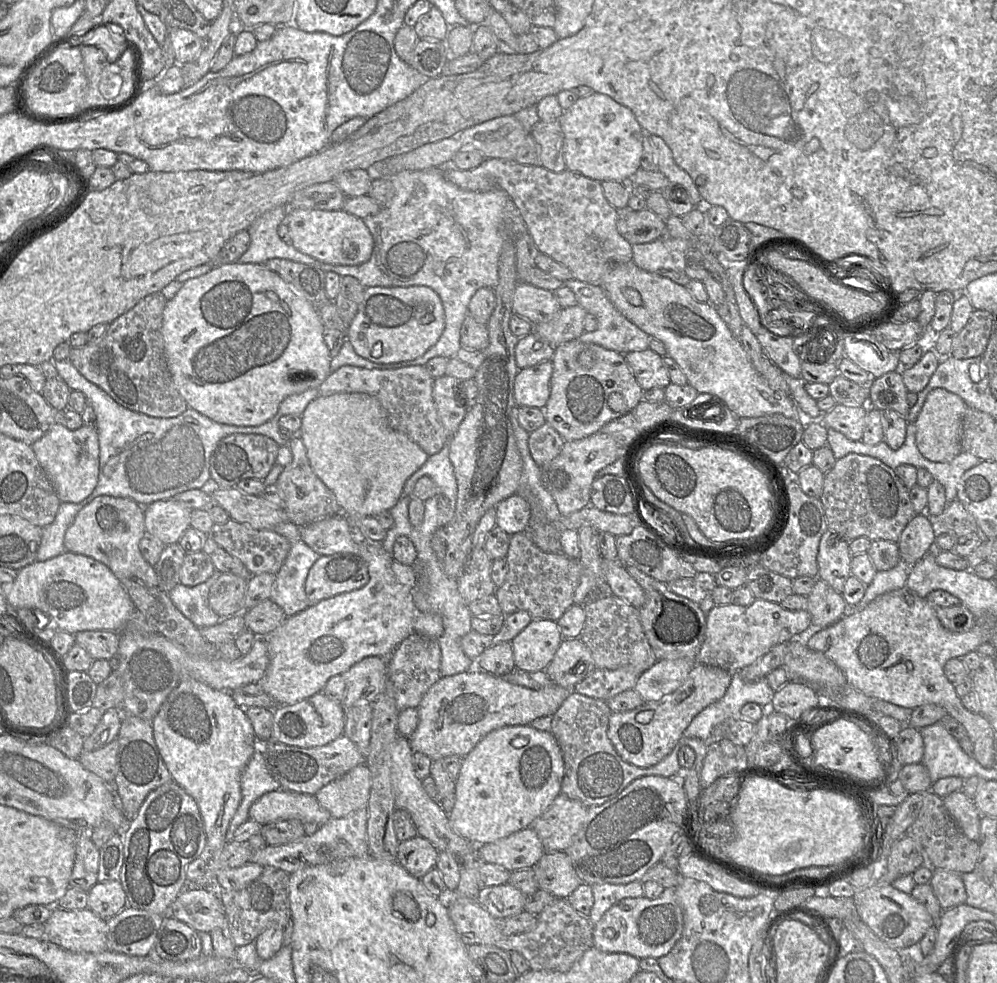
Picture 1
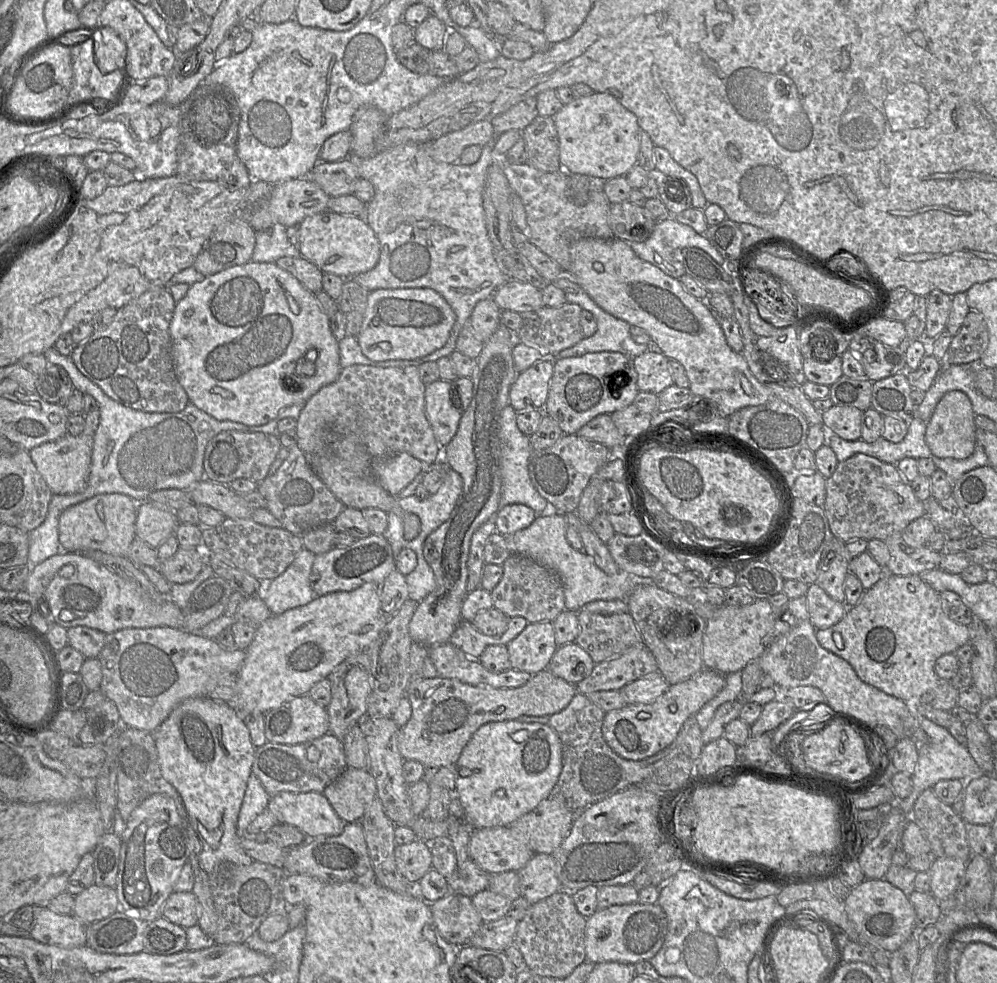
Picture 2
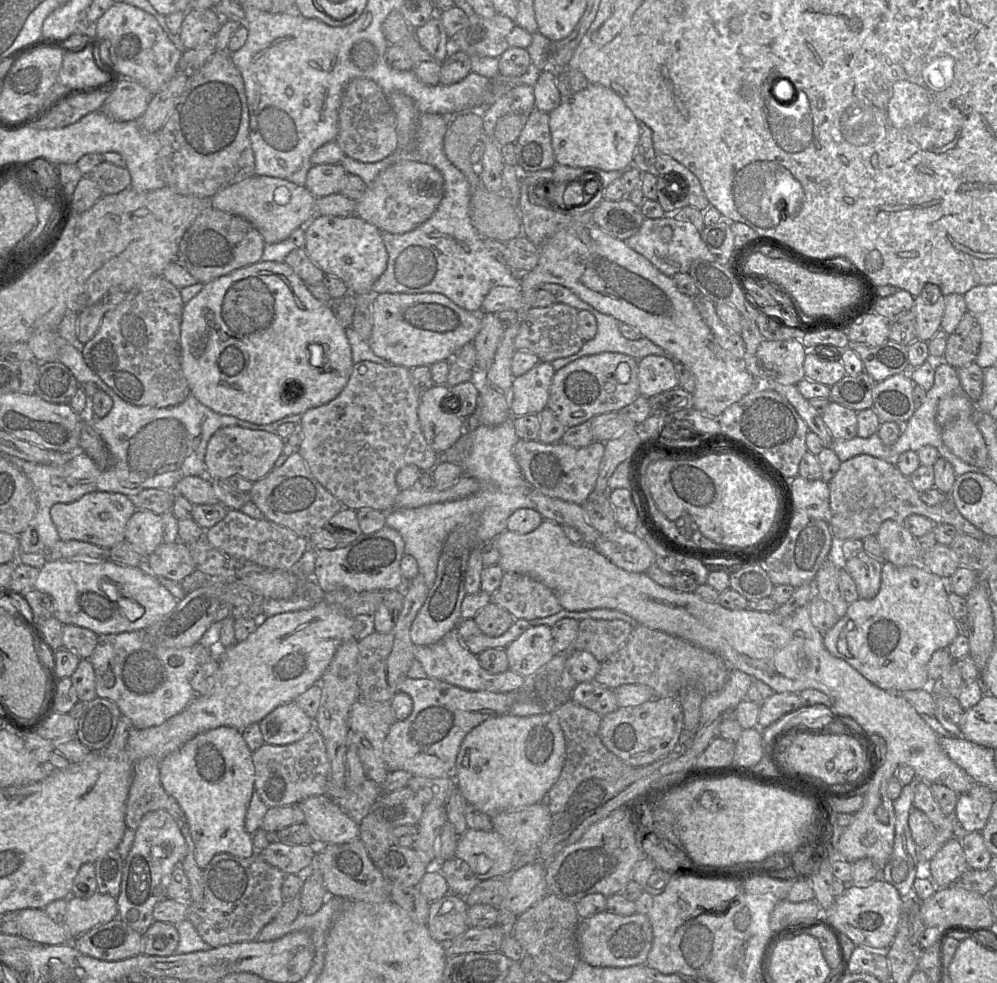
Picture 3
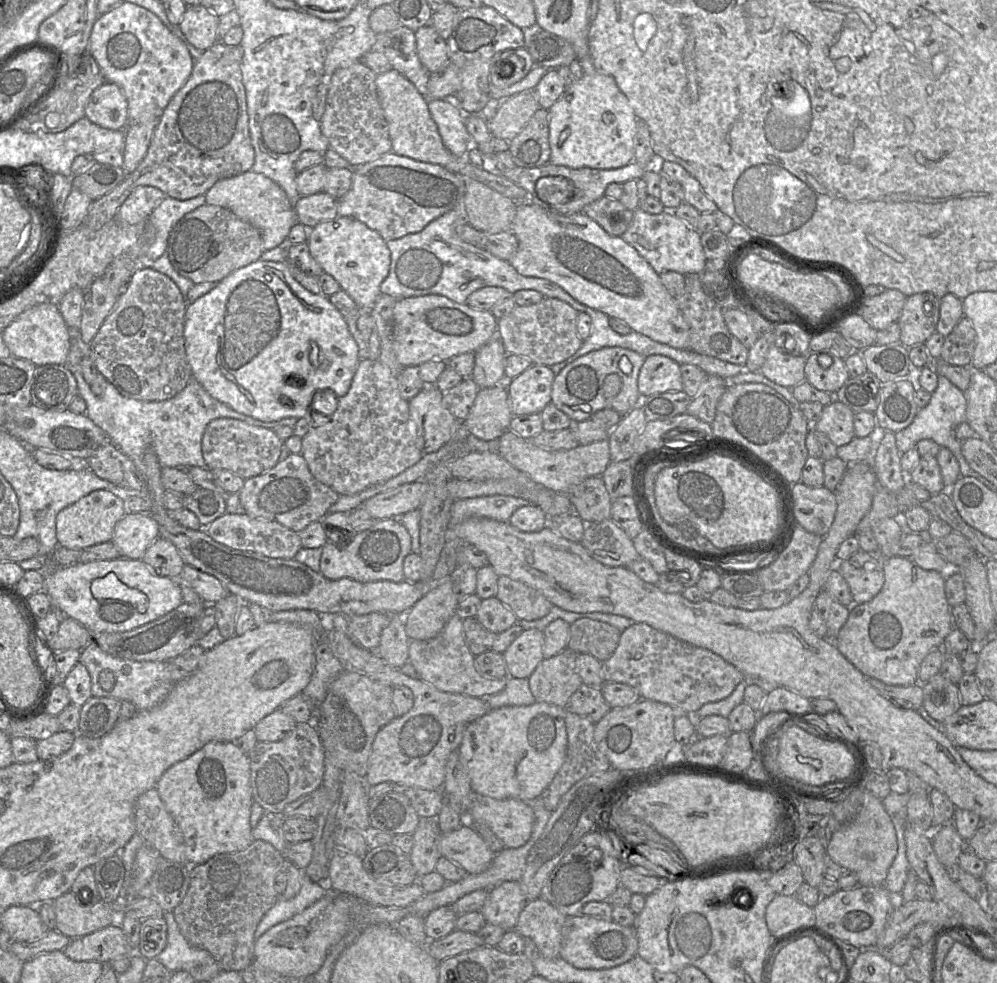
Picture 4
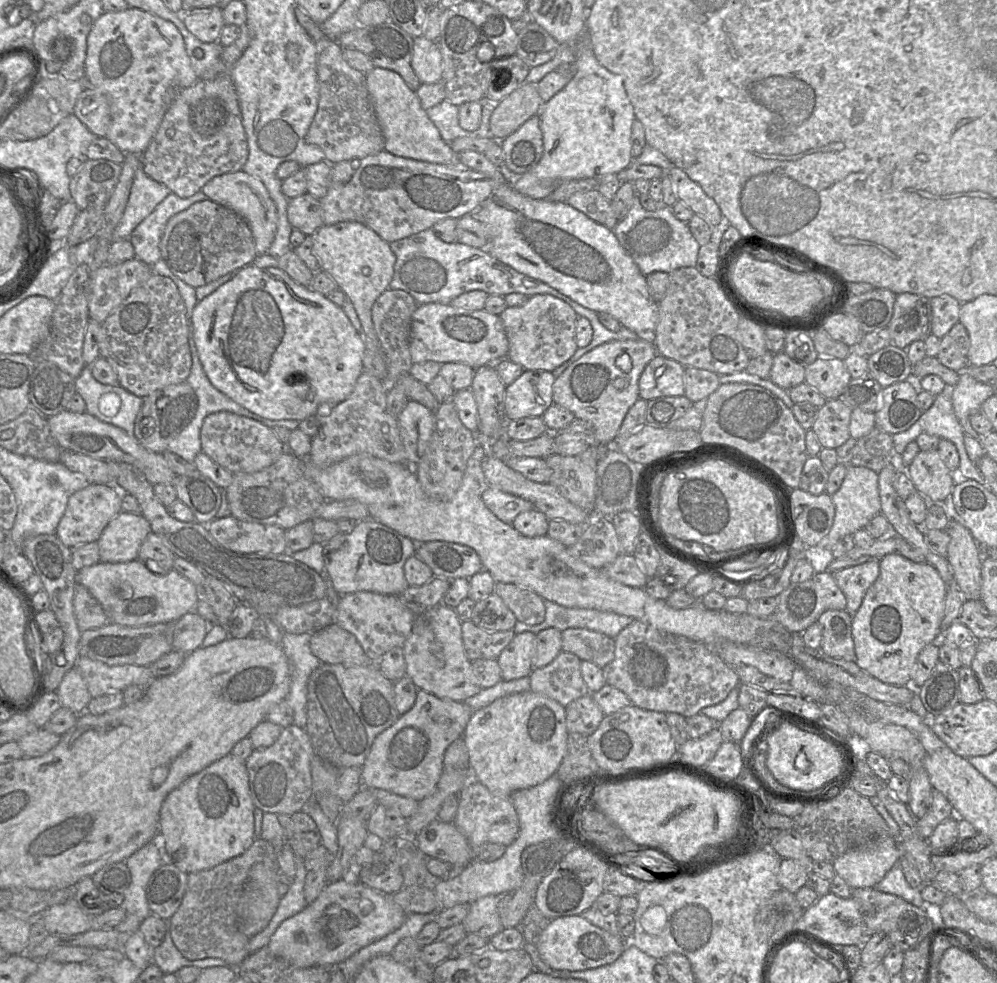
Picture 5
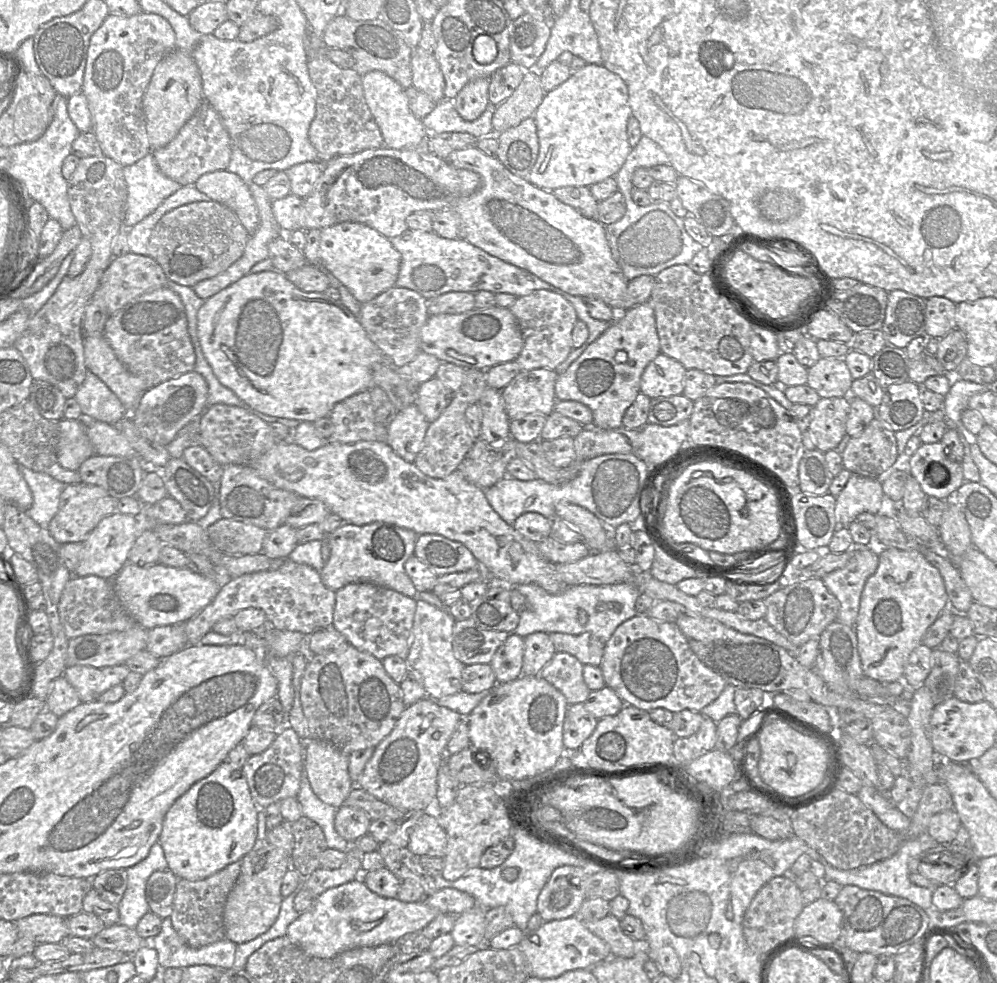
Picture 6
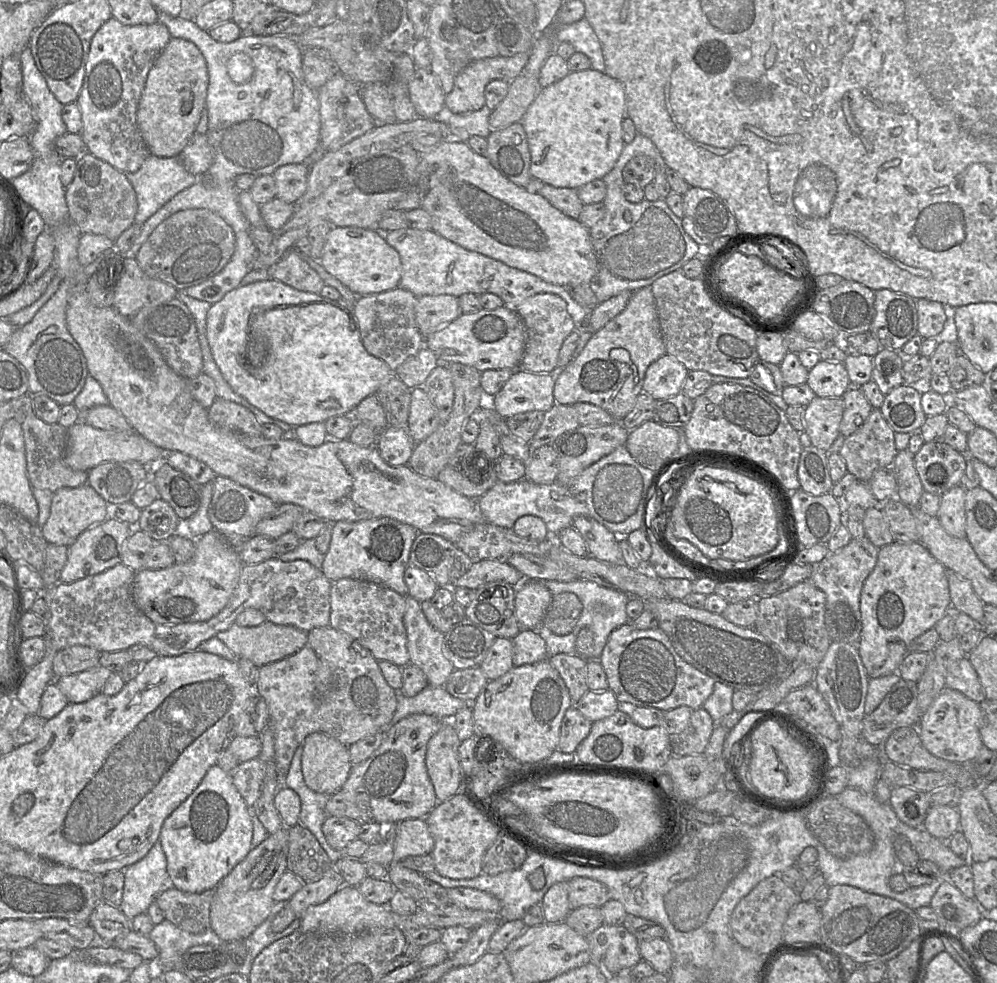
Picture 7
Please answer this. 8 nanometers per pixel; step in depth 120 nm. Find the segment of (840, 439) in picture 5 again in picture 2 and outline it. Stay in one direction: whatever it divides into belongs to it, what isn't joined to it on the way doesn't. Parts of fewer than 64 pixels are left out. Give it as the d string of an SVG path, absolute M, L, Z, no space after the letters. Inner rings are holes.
M833 405L822 413L822 424L828 433L856 441L861 439L861 423L864 411L856 407Z

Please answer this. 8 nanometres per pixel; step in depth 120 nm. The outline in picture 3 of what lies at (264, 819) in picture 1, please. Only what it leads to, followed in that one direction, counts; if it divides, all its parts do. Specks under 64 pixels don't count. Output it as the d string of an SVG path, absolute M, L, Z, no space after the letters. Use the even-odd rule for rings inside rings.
M328 795L308 797L297 803L304 814L312 841L318 846L346 844L360 838L360 827Z

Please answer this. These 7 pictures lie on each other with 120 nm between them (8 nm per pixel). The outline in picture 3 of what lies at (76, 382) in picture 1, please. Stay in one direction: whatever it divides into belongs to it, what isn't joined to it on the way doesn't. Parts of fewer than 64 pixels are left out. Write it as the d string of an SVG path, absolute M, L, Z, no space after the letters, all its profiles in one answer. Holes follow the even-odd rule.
M64 343L59 348L58 362L67 366L75 376L78 386L83 388L87 382L94 383L98 389L108 394L113 405L109 413L102 417L93 415L92 406L88 412L90 424L105 442L112 465L100 468L83 451L78 450L73 458L63 465L37 464L23 459L5 456L33 484L37 493L37 512L29 525L18 535L20 553L39 553L60 540L52 521L50 510L56 503L70 503L83 495L106 491L135 496L143 489L161 488L174 490L175 485L187 476L205 476L205 453L211 436L220 428L240 426L252 430L276 432L284 423L300 423L302 415L285 416L270 424L254 424L230 415L212 411L190 394L182 403L166 408L136 406L121 399L85 363L81 345Z

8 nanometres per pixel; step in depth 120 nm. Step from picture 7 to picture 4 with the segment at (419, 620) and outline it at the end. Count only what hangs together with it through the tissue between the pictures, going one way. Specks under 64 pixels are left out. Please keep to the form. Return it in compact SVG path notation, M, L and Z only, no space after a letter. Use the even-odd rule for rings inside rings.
M455 613L444 628L428 640L410 640L408 661L414 666L419 679L433 685L442 692L484 698L499 693L507 679L486 679L475 667L475 656L469 650L463 633L463 620Z

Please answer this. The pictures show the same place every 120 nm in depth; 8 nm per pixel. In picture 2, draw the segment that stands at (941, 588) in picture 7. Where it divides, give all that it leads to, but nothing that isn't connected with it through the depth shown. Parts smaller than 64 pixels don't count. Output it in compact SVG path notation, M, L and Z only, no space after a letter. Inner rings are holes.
M884 570L884 575L880 580L864 592L855 606L847 608L846 614L838 623L826 629L817 629L815 635L823 648L846 660L863 682L905 702L916 702L921 696L935 688L940 680L934 669L936 660L944 654L955 653L959 647L971 641L971 626L951 620L943 609L940 593L921 580L919 575L898 576Z

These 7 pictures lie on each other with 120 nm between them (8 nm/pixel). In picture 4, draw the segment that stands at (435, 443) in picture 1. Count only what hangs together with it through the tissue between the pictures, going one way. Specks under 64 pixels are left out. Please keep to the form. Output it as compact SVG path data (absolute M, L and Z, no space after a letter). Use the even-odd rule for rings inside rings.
M361 359L348 392L337 398L335 412L331 415L309 415L312 419L308 432L302 438L300 454L312 475L339 495L352 495L385 482L419 462L423 453L414 440L408 402L400 396L398 375L394 375L378 359Z

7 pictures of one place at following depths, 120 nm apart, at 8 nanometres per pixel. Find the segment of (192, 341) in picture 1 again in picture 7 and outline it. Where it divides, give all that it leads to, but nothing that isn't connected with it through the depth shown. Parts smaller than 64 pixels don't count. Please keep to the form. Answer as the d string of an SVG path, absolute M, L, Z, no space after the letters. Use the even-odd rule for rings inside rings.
M269 279L239 286L229 291L220 301L211 305L206 318L206 336L213 359L225 381L236 394L245 398L267 416L294 427L315 422L324 423L327 419L339 415L352 416L358 404L367 396L376 394L380 385L394 373L385 361L369 354L365 349L361 340L359 325L354 315L354 308L352 308L353 305L344 303L342 296L338 300L332 300L318 293L300 291L281 281Z

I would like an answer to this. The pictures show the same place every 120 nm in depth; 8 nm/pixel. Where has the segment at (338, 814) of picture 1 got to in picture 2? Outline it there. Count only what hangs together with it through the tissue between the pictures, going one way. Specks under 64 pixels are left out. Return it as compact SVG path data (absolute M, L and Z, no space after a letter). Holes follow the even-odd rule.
M347 768L323 794L344 822L355 823L377 797L377 786L368 769Z

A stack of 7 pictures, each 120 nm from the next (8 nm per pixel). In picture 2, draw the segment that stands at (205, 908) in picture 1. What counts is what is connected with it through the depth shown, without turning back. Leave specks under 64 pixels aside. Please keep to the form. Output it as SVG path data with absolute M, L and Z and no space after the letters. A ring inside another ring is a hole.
M173 892L163 905L162 917L183 928L198 924L197 898L191 892Z

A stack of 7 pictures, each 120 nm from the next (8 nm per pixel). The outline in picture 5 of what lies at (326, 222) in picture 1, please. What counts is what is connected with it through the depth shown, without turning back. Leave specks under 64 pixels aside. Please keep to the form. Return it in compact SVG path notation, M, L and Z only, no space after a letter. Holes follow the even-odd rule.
M345 221L322 225L313 234L313 252L326 272L351 301L361 323L366 349L380 350L381 346L372 322L372 307L392 280L395 254L390 244L376 232L359 222Z

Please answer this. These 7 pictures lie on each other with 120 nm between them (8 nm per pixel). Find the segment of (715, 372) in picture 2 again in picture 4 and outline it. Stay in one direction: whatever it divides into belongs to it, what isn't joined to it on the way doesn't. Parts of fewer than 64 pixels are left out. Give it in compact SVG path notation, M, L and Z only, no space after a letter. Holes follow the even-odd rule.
M530 201L518 202L511 232L518 240L518 248L508 262L520 275L549 280L579 303L624 321L631 330L656 342L676 349L689 348L689 326L675 297L662 284L652 266L620 236L609 235L583 212L569 216L554 214ZM708 375L699 388L698 394L691 399L686 413L708 424L715 418L716 407L720 397L727 388L728 382L717 375Z

